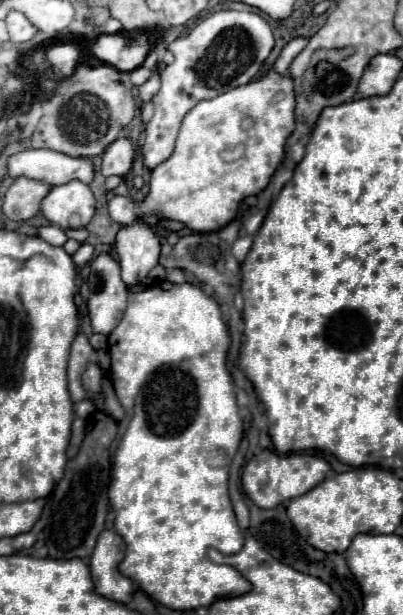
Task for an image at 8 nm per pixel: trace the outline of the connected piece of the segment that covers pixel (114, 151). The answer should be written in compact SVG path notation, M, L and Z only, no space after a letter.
M116 139L102 157L102 175L128 175L134 159L134 147L128 139Z

